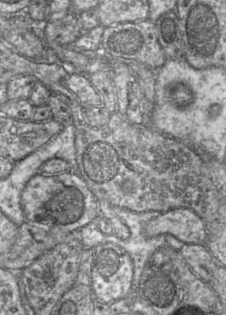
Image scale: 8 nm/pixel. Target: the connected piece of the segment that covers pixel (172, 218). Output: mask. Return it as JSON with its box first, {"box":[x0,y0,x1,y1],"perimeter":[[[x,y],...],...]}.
{"box":[145,208,208,244],"perimeter":[[[176,208],[161,213],[145,225],[147,237],[171,235],[185,244],[204,244],[208,237],[204,220],[194,211]]]}

